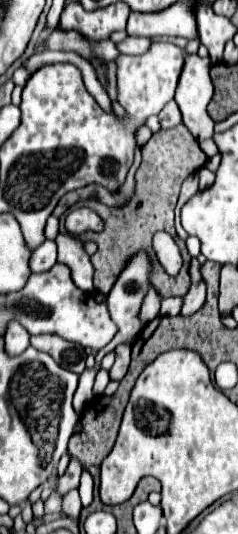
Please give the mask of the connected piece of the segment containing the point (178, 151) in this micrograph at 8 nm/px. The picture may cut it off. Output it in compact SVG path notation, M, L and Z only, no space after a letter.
M180 124L172 130L160 130L156 134L152 134L152 138L142 146L142 164L136 170L136 186L134 186L134 196L128 200L128 204L124 208L118 206L106 206L102 202L98 202L96 198L88 198L88 200L80 200L78 204L74 204L70 210L78 208L78 206L86 206L92 208L94 212L98 212L106 226L102 234L92 234L92 240L98 244L98 252L92 256L92 264L94 264L94 288L100 294L108 294L112 284L116 282L120 270L124 268L124 262L136 254L138 250L148 250L154 252L152 248L152 238L156 232L164 230L168 232L176 244L180 246L184 264L182 270L178 272L178 276L168 276L166 270L160 264L154 264L154 272L152 272L152 282L154 288L158 290L158 294L162 298L170 298L170 296L184 296L188 292L190 286L190 276L188 276L188 264L190 264L190 254L184 246L184 242L178 238L176 230L174 230L174 208L176 208L176 200L178 200L178 192L182 182L190 176L190 172L194 172L198 166L204 166L206 162L206 154L202 152L202 148L198 146L196 138L192 138L192 134Z

